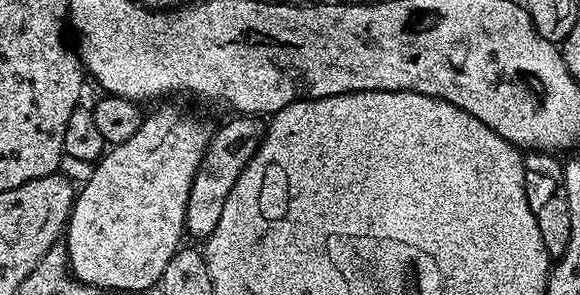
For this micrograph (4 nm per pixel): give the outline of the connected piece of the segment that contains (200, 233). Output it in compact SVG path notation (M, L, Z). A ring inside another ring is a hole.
M237 115L236 120L228 120L220 129L211 133L208 141L208 149L204 152L202 162L198 166L198 174L194 174L194 182L190 186L190 198L186 202L186 222L184 227L189 237L200 240L196 242L207 241L210 234L214 234L214 226L218 226L218 218L222 218L222 206L226 206L226 194L234 190L234 182L238 182L238 174L246 170L250 158L258 150L261 140L266 131L265 125L257 117Z

